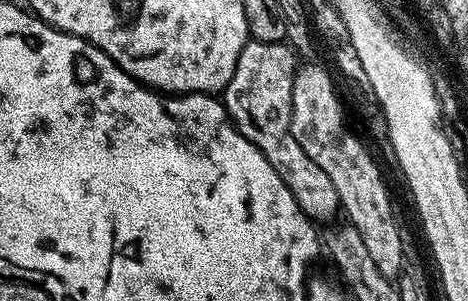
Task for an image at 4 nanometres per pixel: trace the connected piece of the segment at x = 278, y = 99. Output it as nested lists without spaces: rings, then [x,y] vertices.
[[[248,40],[237,59],[233,79],[229,79],[226,89],[222,90],[221,100],[223,106],[227,108],[227,115],[231,124],[239,128],[239,133],[245,135],[245,139],[249,139],[249,143],[253,143],[261,150],[265,159],[269,159],[273,171],[277,171],[277,175],[281,175],[285,187],[289,187],[293,199],[297,199],[304,215],[310,217],[312,222],[320,223],[319,221],[329,220],[335,212],[340,212],[341,206],[337,187],[333,187],[333,179],[329,179],[329,175],[325,175],[325,171],[321,171],[321,167],[317,167],[317,163],[313,163],[313,159],[309,159],[305,155],[301,143],[297,143],[297,139],[291,133],[293,83],[295,82],[297,60],[295,61],[295,53],[290,48],[294,49],[290,44],[281,41],[261,43],[260,41]]]

